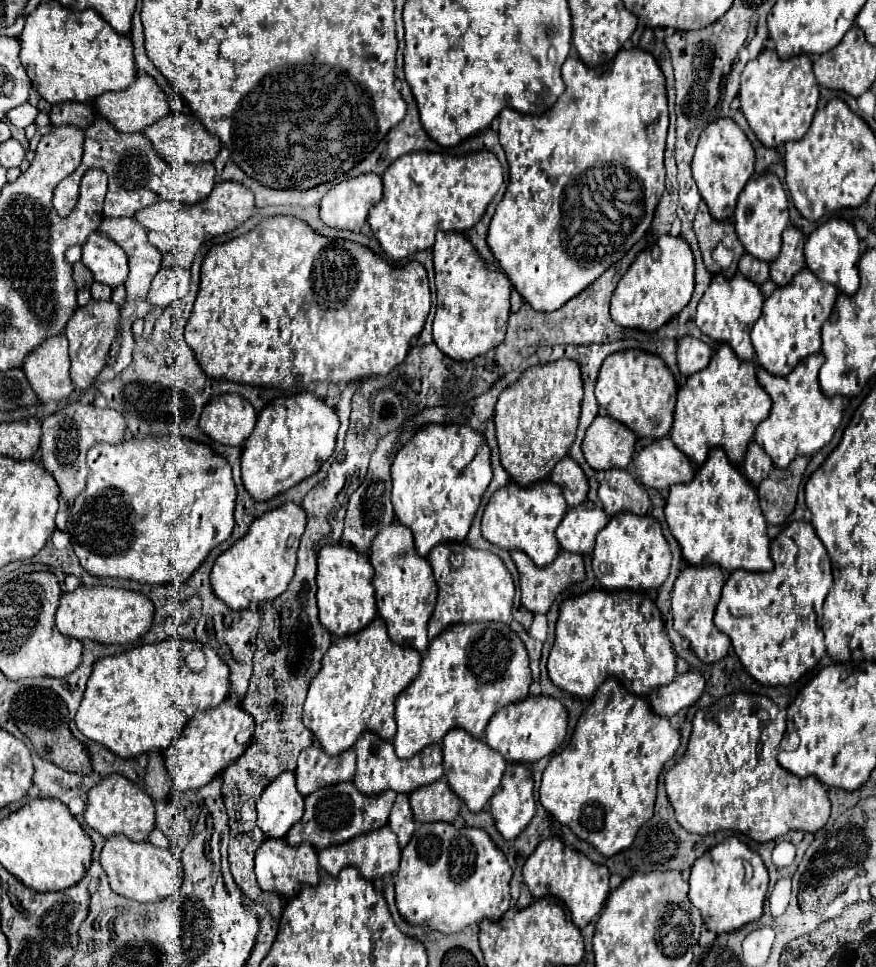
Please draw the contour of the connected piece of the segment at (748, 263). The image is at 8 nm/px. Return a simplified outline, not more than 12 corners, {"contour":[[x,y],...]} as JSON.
{"contour":[[749,255],[741,257],[739,271],[753,283],[769,279],[769,263]]}

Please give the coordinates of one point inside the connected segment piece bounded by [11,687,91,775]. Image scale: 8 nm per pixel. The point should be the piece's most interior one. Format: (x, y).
(41, 715)

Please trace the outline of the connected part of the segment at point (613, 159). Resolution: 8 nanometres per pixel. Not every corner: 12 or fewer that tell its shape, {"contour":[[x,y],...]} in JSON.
{"contour":[[569,55],[539,117],[505,107],[487,245],[555,311],[649,229],[665,77]]}

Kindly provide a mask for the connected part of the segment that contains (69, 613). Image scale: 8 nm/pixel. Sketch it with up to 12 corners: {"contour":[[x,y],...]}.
{"contour":[[121,587],[61,595],[57,629],[79,641],[133,643],[153,603]]}

